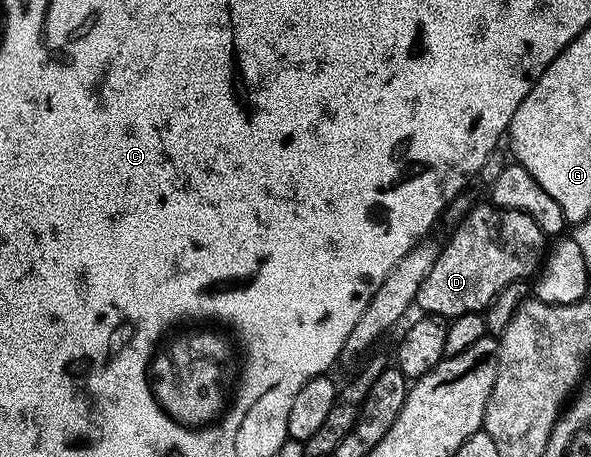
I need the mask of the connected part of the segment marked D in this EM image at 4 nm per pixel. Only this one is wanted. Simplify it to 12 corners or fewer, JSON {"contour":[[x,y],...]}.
{"contour":[[478,202],[417,294],[442,321],[536,276],[545,230]]}

